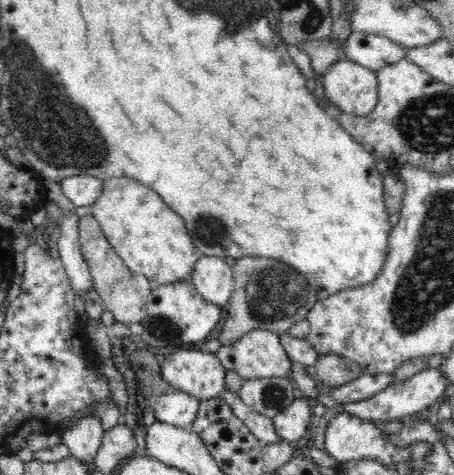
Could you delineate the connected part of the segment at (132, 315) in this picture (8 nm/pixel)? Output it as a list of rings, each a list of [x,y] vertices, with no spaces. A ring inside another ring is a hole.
[[[92,215],[79,218],[78,234],[82,255],[92,275],[93,288],[98,293],[103,308],[109,310],[114,319],[122,324],[141,323],[147,312],[146,300],[156,284],[144,275],[132,272],[124,264],[124,261],[111,248],[98,221]]]

